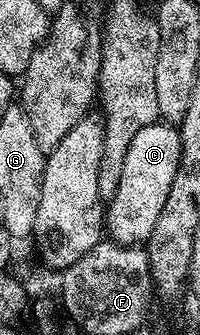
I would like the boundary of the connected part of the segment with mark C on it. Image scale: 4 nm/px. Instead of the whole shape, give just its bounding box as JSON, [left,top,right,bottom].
[106,121,182,247]

